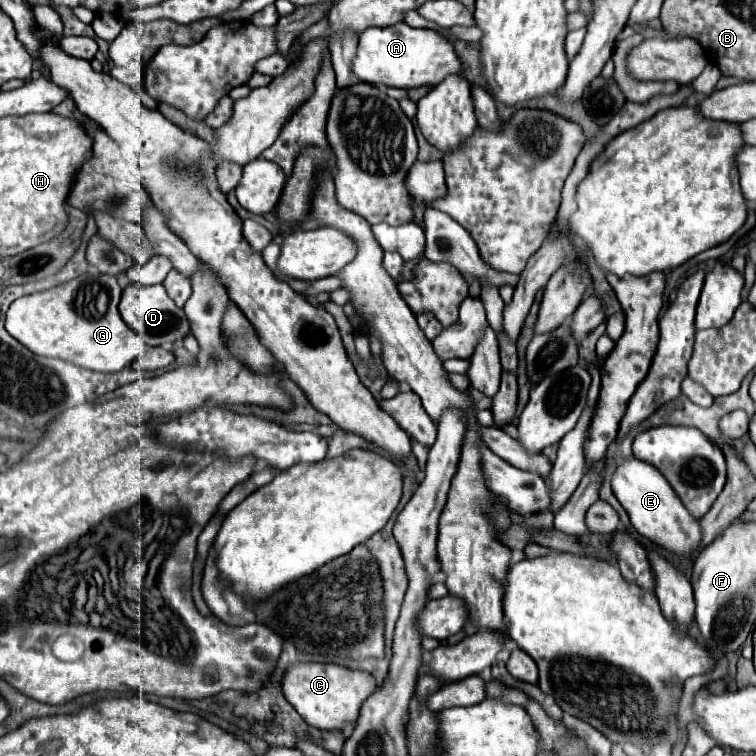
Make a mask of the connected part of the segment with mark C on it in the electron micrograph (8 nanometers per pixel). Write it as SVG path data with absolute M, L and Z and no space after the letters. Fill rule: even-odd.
M299 663L291 665L283 677L285 699L301 717L321 731L347 731L355 725L363 701L375 693L377 683L367 671L353 671L333 663Z

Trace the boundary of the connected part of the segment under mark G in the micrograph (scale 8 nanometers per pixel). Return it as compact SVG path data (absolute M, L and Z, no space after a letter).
M79 275L63 285L15 299L5 329L39 357L55 357L83 369L115 373L147 351L145 341L125 325L117 305L121 287L113 275Z

